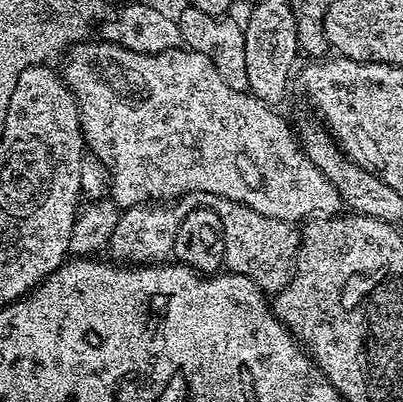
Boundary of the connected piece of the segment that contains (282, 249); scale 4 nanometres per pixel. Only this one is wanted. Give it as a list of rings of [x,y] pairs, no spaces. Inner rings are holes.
[[[231,203],[226,208],[226,216],[232,217],[232,221],[223,226],[226,268],[230,272],[252,277],[255,284],[264,291],[285,288],[296,273],[295,258],[299,255],[301,244],[300,230],[292,222],[266,217],[250,209],[248,205]]]

